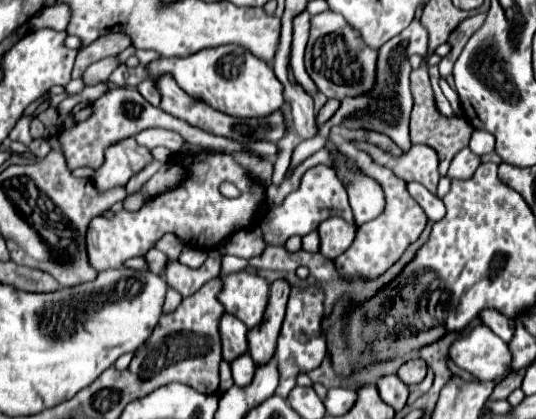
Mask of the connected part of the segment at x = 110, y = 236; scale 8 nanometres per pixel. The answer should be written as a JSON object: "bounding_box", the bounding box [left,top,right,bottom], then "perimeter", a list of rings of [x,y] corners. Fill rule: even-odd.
{"bounding_box":[86,153,264,271],"perimeter":[[[176,153],[172,159],[186,163],[186,167],[194,167],[194,179],[186,179],[182,187],[174,191],[166,191],[166,195],[156,195],[148,205],[138,211],[118,211],[114,219],[94,217],[88,225],[86,233],[86,251],[88,263],[96,271],[124,267],[126,259],[144,255],[158,237],[164,233],[176,233],[184,243],[200,247],[204,251],[216,249],[226,237],[234,231],[248,227],[256,221],[264,187],[254,183],[242,167],[230,159],[230,155],[214,153],[214,155],[182,155]],[[224,181],[234,183],[242,193],[236,199],[228,199],[220,193],[220,185]]]}

